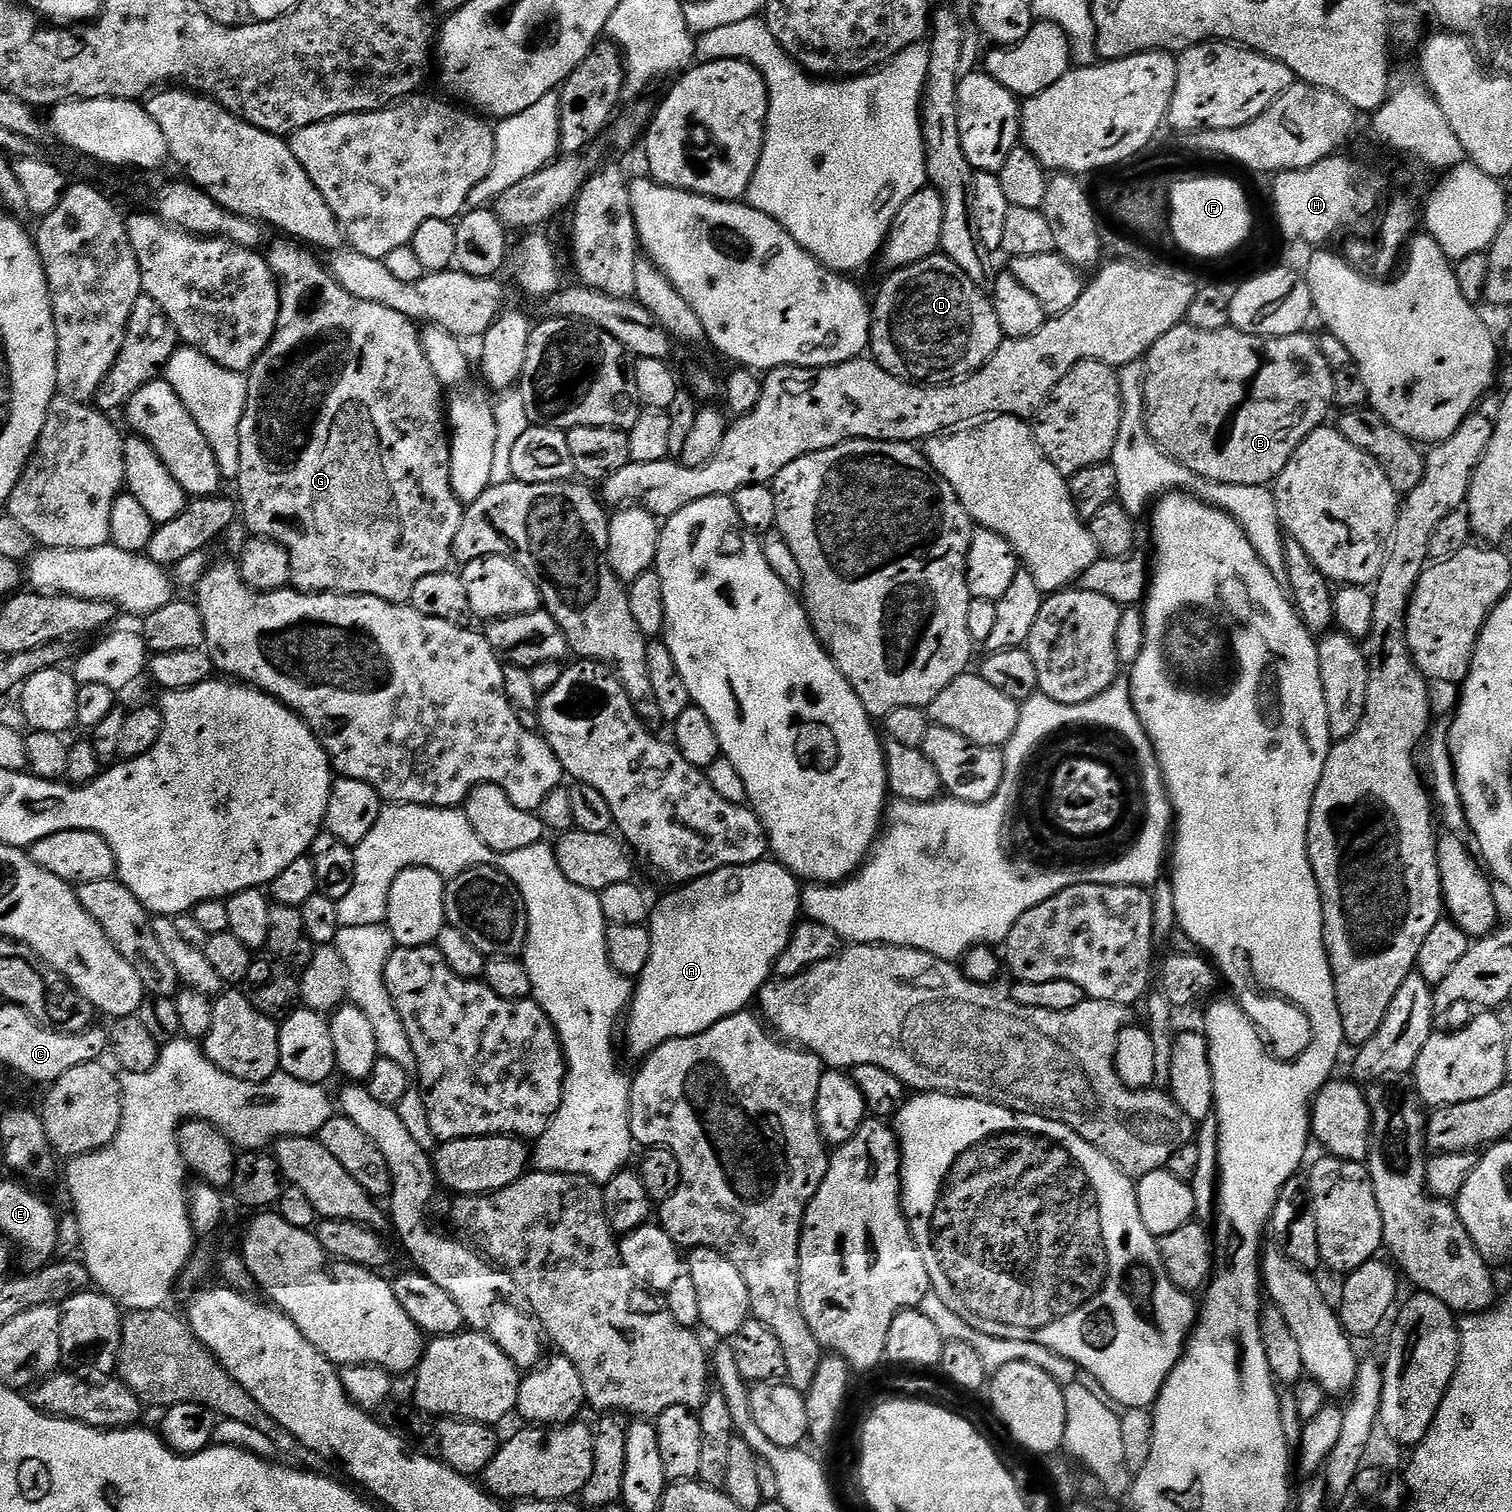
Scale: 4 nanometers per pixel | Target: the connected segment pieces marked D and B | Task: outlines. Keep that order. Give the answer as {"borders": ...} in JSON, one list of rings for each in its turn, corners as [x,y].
{"borders":[[[[928,256],[891,275],[871,305],[870,356],[899,380],[935,386],[973,376],[1006,339],[989,293],[962,274],[949,256]]],[[[1187,322],[1162,334],[1162,338],[1158,338],[1158,342],[1154,342],[1148,351],[1144,377],[1144,417],[1148,432],[1155,438],[1156,445],[1194,474],[1213,480],[1215,484],[1271,485],[1280,477],[1282,470],[1286,470],[1300,443],[1327,421],[1324,419],[1328,416],[1328,404],[1330,408],[1330,369],[1320,349],[1319,339],[1315,335],[1308,335],[1307,331],[1303,331],[1289,336],[1251,336],[1231,326],[1222,330],[1198,330]]]]}

